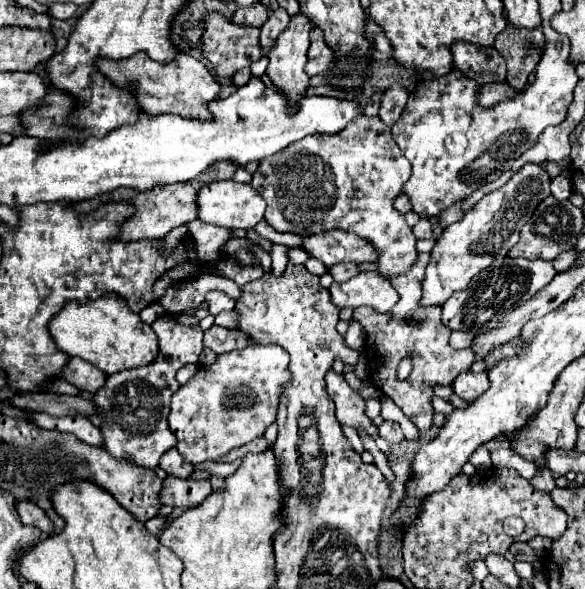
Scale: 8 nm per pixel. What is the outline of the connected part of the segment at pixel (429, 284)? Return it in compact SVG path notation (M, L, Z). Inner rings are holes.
M526 164L500 190L486 194L472 212L450 224L432 248L432 258L426 268L422 304L444 304L454 292L468 288L470 280L496 258L504 258L518 242L520 228L528 222L536 206L550 194L550 176L540 164Z

